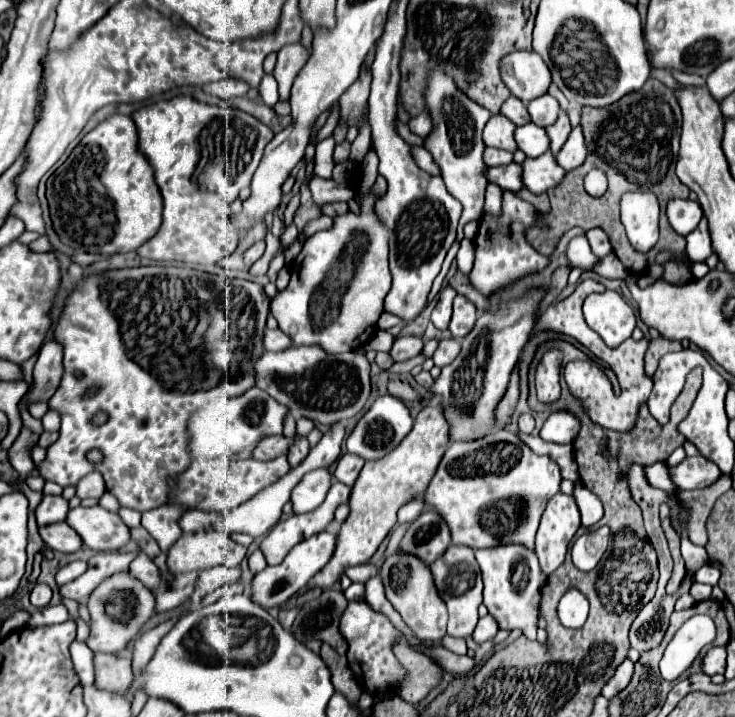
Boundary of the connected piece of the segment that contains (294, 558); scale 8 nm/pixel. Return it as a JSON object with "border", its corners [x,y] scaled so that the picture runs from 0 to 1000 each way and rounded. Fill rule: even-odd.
{"border":[[[433,742],[427,745],[424,750],[403,759],[392,775],[386,778],[386,784],[376,787],[376,789],[362,789],[356,798],[351,798],[346,806],[343,806],[343,826],[340,826],[340,837],[351,845],[356,845],[359,851],[367,851],[367,848],[381,848],[400,826],[405,826],[411,817],[419,815],[419,809],[433,798],[438,795],[446,781],[452,778],[454,773],[454,759],[457,759],[457,745],[449,745],[449,742]]]}

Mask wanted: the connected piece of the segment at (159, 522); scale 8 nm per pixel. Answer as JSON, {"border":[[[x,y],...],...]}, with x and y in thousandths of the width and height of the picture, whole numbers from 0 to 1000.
{"border":[[[218,706],[212,711],[201,711],[193,717],[193,734],[201,739],[220,770],[229,770],[231,762],[248,748],[242,736],[242,711],[231,711],[231,706]]]}

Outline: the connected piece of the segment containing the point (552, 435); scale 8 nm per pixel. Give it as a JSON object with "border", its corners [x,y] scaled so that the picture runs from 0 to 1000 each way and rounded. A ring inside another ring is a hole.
{"border":[[[759,572],[751,575],[748,583],[740,589],[735,600],[735,611],[743,616],[756,616],[756,619],[778,619],[789,603],[789,586],[773,575],[773,572]]]}

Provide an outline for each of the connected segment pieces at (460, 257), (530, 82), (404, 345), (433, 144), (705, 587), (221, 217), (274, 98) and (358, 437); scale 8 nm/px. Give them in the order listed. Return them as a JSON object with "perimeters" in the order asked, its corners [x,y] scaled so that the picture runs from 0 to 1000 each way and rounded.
{"perimeters":[[[[631,332],[626,339],[626,346],[619,361],[623,377],[626,377],[633,384],[637,384],[642,377],[646,361],[645,336]]],[[[697,73],[683,84],[683,112],[694,128],[718,145],[746,128],[751,103],[729,73]]],[[[541,469],[536,474],[531,497],[536,499],[536,505],[550,505],[550,502],[569,497],[574,491],[574,485],[577,485],[574,469]]],[[[585,103],[582,126],[580,126],[580,145],[582,145],[582,159],[590,167],[590,181],[580,192],[580,209],[590,218],[601,237],[601,251],[610,262],[610,268],[631,287],[624,305],[620,336],[631,332],[631,312],[639,307],[653,307],[659,296],[659,271],[664,259],[661,237],[664,232],[656,226],[653,215],[645,209],[659,209],[661,201],[656,195],[656,181],[661,170],[667,167],[667,156],[639,137],[629,131],[607,103]]],[[[947,812],[947,815],[939,820],[939,828],[944,831],[947,840],[955,840],[955,837],[966,834],[966,828],[969,828],[969,817],[966,817],[966,815],[950,815],[950,812]]],[[[237,134],[212,145],[196,148],[180,159],[190,187],[190,204],[210,234],[215,262],[223,276],[223,307],[210,332],[196,338],[185,351],[204,363],[245,363],[288,368],[307,360],[324,343],[327,324],[316,312],[313,285],[324,276],[329,259],[337,259],[346,237],[356,223],[359,204],[373,192],[373,184],[337,156],[278,145],[261,134]]],[[[361,103],[351,121],[356,139],[365,148],[373,148],[380,141],[378,117],[371,105]]],[[[517,552],[506,563],[506,569],[487,586],[482,603],[471,616],[471,625],[476,633],[484,633],[495,642],[517,642],[522,639],[522,633],[531,633],[558,600],[561,600],[561,583],[555,577],[555,569],[547,563],[547,558],[536,552]]]]}

